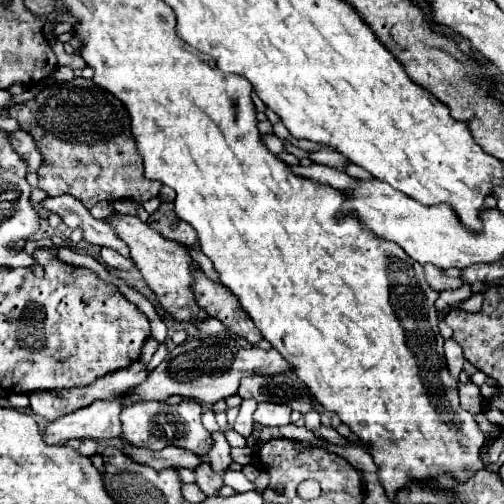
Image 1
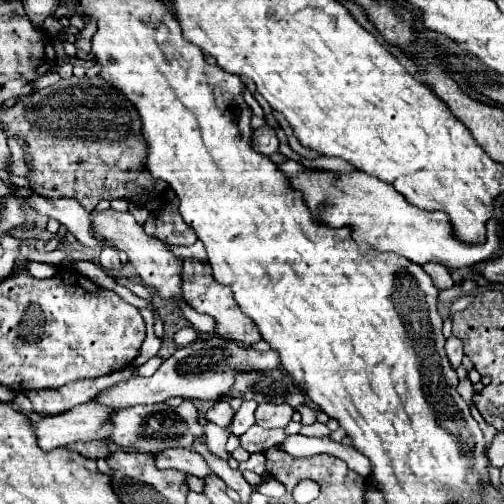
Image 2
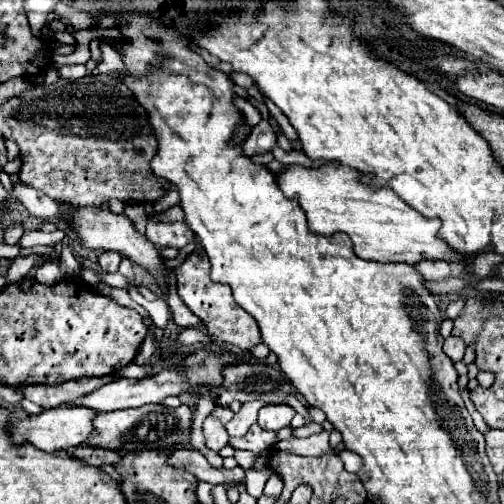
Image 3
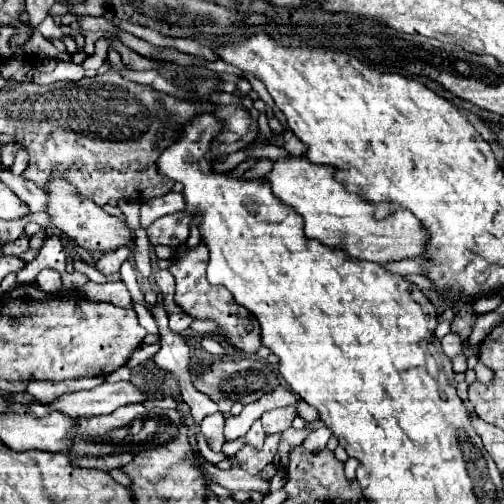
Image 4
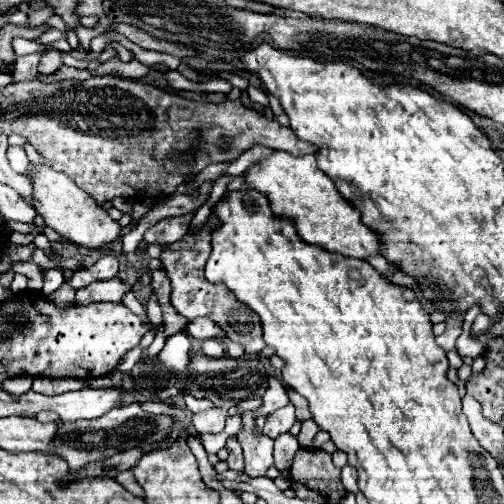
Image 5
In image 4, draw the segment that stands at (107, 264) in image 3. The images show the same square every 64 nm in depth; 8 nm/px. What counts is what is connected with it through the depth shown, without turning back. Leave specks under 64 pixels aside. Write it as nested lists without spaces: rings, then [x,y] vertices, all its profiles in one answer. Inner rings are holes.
[[[122,248],[122,250],[116,250],[116,252],[104,252],[104,254],[100,256],[100,260],[96,262],[96,268],[98,268],[102,274],[112,274],[112,272],[118,272],[120,264],[122,264],[124,260],[128,260],[128,258],[130,258],[130,252],[124,252],[124,248]]]

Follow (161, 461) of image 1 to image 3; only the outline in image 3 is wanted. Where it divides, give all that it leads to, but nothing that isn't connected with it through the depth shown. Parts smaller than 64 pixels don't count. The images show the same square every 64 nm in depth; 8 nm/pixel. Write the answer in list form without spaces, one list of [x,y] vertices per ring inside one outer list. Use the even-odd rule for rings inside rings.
[[[178,448],[168,454],[166,460],[174,468],[184,468],[186,472],[192,472],[198,480],[210,482],[210,484],[234,484],[234,482],[244,482],[244,470],[236,466],[234,470],[216,470],[208,464],[208,460],[192,450],[192,448]]]

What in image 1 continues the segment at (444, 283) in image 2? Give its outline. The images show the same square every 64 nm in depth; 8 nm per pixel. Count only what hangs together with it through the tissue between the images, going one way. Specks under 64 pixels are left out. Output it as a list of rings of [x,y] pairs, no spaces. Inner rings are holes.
[[[426,264],[424,270],[426,270],[426,280],[428,280],[428,284],[430,284],[436,292],[456,290],[456,288],[462,286],[462,280],[460,280],[460,278],[448,278],[448,276],[444,276],[442,270],[436,268],[434,264]]]

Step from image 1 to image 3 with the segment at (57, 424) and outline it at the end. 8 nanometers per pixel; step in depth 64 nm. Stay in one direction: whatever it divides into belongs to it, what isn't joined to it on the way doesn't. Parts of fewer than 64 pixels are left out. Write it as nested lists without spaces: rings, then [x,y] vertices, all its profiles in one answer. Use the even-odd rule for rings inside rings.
[[[64,406],[64,408],[54,408],[54,410],[44,410],[38,416],[30,416],[30,418],[22,418],[22,420],[14,420],[12,422],[12,436],[14,442],[24,442],[28,440],[30,444],[34,444],[36,448],[44,450],[44,452],[54,452],[54,450],[68,450],[72,446],[84,444],[92,434],[94,434],[94,418],[100,412],[92,410],[92,408],[72,408],[72,406]]]

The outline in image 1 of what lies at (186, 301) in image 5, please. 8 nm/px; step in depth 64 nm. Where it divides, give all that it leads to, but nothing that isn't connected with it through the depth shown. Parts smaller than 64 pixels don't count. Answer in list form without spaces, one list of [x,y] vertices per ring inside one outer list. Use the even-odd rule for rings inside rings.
[[[202,272],[196,276],[196,300],[200,300],[202,308],[208,308],[212,318],[222,320],[234,334],[244,336],[250,344],[258,344],[262,340],[260,330],[252,324],[252,318],[244,312],[238,298],[222,284],[206,278]]]

